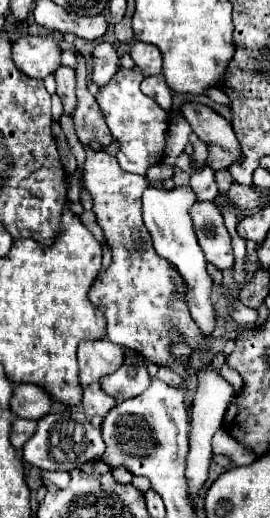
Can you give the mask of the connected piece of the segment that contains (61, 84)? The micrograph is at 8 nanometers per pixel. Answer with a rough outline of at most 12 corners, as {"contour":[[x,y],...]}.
{"contour":[[68,66],[54,74],[56,94],[64,104],[64,114],[76,108],[76,76]]}

